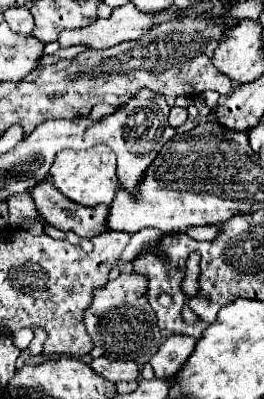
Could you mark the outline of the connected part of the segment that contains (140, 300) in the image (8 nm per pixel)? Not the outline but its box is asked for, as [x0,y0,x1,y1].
[85,273,161,359]

